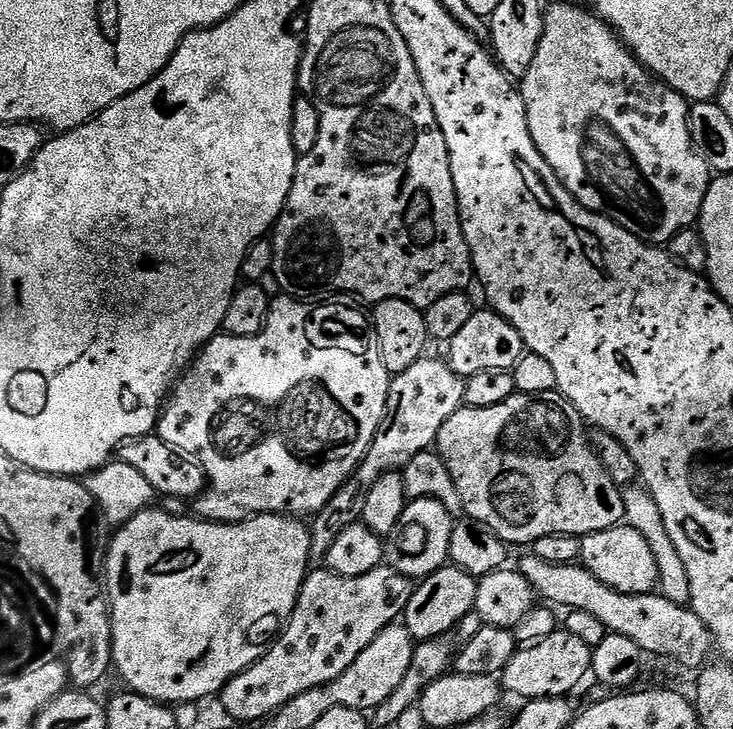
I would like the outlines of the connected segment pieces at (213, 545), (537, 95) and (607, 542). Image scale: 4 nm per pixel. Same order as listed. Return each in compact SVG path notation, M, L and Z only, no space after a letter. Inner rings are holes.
M145 510L130 518L125 524L119 525L115 529L116 537L112 540L112 545L108 548L108 580L106 576L106 595L108 597L108 607L112 614L112 663L115 671L120 671L120 676L125 680L127 687L131 691L136 692L140 696L146 697L148 700L155 700L165 706L179 706L182 704L191 704L193 702L201 702L207 696L215 697L230 681L242 670L246 670L254 662L258 662L263 658L265 652L268 651L274 637L283 629L288 620L292 617L294 606L298 602L298 594L305 576L310 571L308 560L313 559L312 555L312 533L309 525L303 519L293 518L283 514L254 514L249 518L244 518L241 524L224 524L228 522L209 522L203 518L195 518L196 520L187 520L184 516L171 516L168 512L152 512L153 510Z
M548 4L544 14L544 28L540 31L540 41L536 47L534 58L526 70L526 74L519 81L518 91L524 100L526 108L526 122L530 126L530 138L534 138L534 146L550 162L554 174L570 190L573 198L586 210L600 212L606 218L610 218L618 226L622 226L630 234L634 234L639 240L657 246L667 245L674 234L678 234L684 228L691 228L699 221L702 202L708 193L710 173L706 162L694 150L690 130L688 129L689 101L682 94L678 94L669 84L663 80L657 80L631 52L624 46L623 40L612 31L609 24L605 24L599 16L591 11L583 12L572 4Z
M617 526L607 528L601 532L595 532L594 534L583 537L580 542L579 563L583 567L588 568L590 574L594 574L594 578L598 578L598 582L606 582L606 586L610 586L622 594L646 594L653 591L657 587L655 585L656 579L660 576L660 564L656 561L656 552L652 549L651 542L636 528L639 527Z

